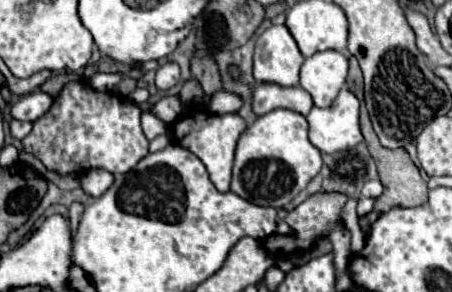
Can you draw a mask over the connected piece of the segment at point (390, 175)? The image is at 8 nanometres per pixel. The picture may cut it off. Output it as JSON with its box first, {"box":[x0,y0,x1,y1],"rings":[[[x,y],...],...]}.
{"box":[360,105,428,219],"rings":[[[360,105],[360,125],[362,125],[362,135],[364,135],[364,141],[368,145],[368,151],[370,155],[374,155],[374,161],[378,165],[378,175],[380,175],[380,181],[384,185],[384,193],[376,199],[376,205],[372,209],[372,213],[366,217],[366,219],[374,219],[378,213],[384,213],[396,205],[402,205],[402,207],[416,207],[416,205],[422,205],[428,197],[428,187],[426,187],[426,181],[420,177],[420,171],[418,167],[412,163],[410,155],[406,149],[386,149],[380,145],[372,125],[370,125],[370,119],[368,119],[368,113],[366,113],[366,107]]]}

